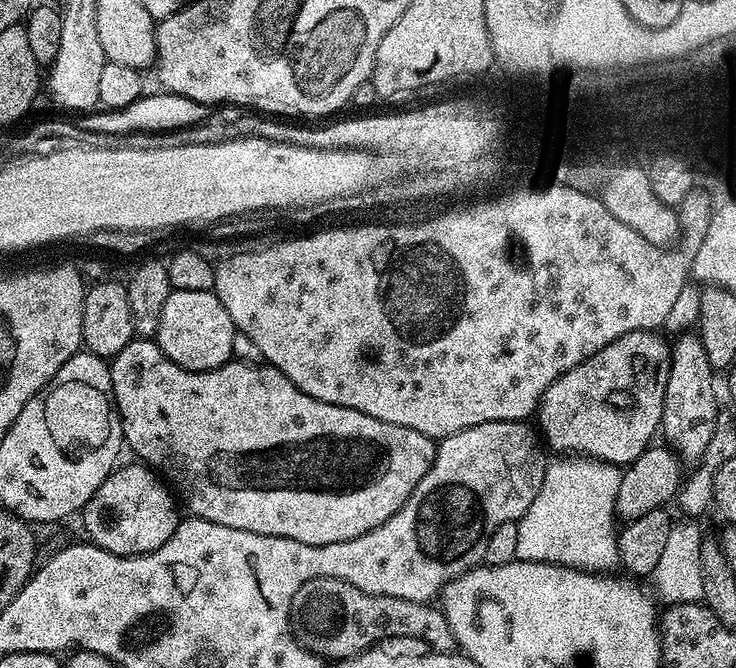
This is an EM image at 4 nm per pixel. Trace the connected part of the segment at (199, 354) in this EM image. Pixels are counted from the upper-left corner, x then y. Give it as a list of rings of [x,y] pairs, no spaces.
[[[177,288],[166,298],[166,306],[162,306],[162,318],[154,339],[178,367],[190,372],[209,372],[233,359],[232,347],[238,341],[238,333],[215,291]]]

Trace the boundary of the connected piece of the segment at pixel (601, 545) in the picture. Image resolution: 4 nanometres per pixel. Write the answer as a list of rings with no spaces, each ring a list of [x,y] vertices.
[[[556,458],[553,464],[549,463],[544,469],[544,481],[526,514],[518,521],[518,550],[517,557],[521,560],[534,560],[546,562],[547,564],[560,564],[564,568],[578,568],[586,572],[597,574],[608,574],[620,568],[620,545],[618,543],[617,525],[612,525],[616,516],[616,500],[618,498],[618,486],[620,485],[621,469],[615,464],[606,464],[602,460],[591,458]]]

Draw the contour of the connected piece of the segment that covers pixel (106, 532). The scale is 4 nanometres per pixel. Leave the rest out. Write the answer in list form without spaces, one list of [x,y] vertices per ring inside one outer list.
[[[135,463],[112,471],[82,510],[87,539],[115,556],[144,556],[158,550],[174,534],[178,523],[177,501],[169,485],[153,469]]]

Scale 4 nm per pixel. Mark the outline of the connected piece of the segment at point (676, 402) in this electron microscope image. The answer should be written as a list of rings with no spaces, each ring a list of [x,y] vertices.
[[[699,335],[684,336],[677,344],[673,343],[670,348],[670,359],[672,365],[668,371],[668,381],[666,382],[666,394],[664,395],[664,413],[662,414],[662,436],[665,436],[667,447],[679,457],[681,461],[692,460],[699,462],[703,458],[703,451],[706,450],[707,443],[714,431],[715,418],[718,411],[716,405],[716,388],[712,385],[714,369],[710,366],[710,358],[706,356],[706,350]]]

